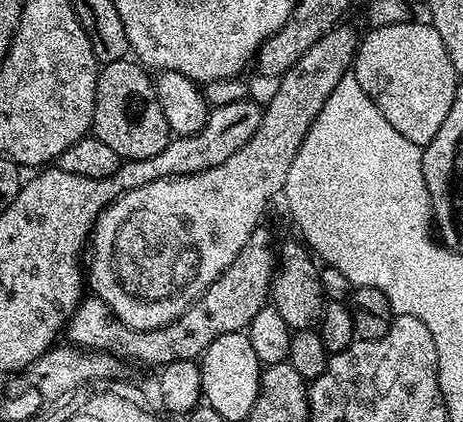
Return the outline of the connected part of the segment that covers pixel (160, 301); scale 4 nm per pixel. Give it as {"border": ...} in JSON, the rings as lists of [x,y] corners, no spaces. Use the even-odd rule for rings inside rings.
{"border":[[[340,23],[328,31],[321,39],[317,39],[317,43],[313,43],[313,47],[309,47],[309,51],[305,51],[305,55],[301,55],[301,59],[297,59],[297,63],[293,63],[293,67],[289,67],[289,71],[278,78],[276,85],[279,86],[276,87],[275,94],[271,97],[271,102],[265,105],[263,109],[263,118],[257,127],[257,131],[253,131],[253,139],[249,139],[249,143],[245,143],[245,147],[241,147],[241,151],[233,151],[233,155],[229,155],[229,159],[225,159],[225,163],[221,163],[212,169],[206,169],[200,173],[184,173],[178,177],[162,177],[153,183],[145,183],[141,187],[122,193],[95,220],[95,228],[91,230],[89,238],[89,257],[91,253],[89,289],[94,296],[101,298],[110,307],[112,315],[118,321],[125,323],[130,329],[140,329],[141,331],[164,329],[169,323],[173,323],[179,318],[225,272],[229,267],[229,263],[233,263],[233,259],[237,259],[241,247],[245,247],[247,240],[252,237],[256,229],[260,228],[262,221],[259,220],[262,219],[263,212],[267,209],[267,200],[275,196],[278,198],[282,194],[285,175],[289,175],[289,167],[293,167],[293,159],[297,159],[297,151],[301,147],[309,127],[317,119],[321,107],[325,107],[325,99],[329,99],[329,95],[333,95],[333,87],[337,87],[337,83],[352,68],[361,37],[358,32],[355,34],[353,26],[347,24]]]}

